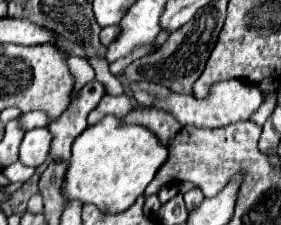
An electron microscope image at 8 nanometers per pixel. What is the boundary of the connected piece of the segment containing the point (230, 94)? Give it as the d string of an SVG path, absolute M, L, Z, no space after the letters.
M228 80L228 82L214 84L210 94L204 100L198 100L198 98L186 96L186 94L174 94L168 88L160 88L160 86L148 84L148 82L140 82L140 88L152 92L156 96L156 108L162 108L162 110L168 110L170 114L174 114L174 118L182 126L192 124L192 126L202 126L202 128L222 128L222 126L228 126L234 122L248 120L264 100L262 92L254 84L246 84L240 80Z

